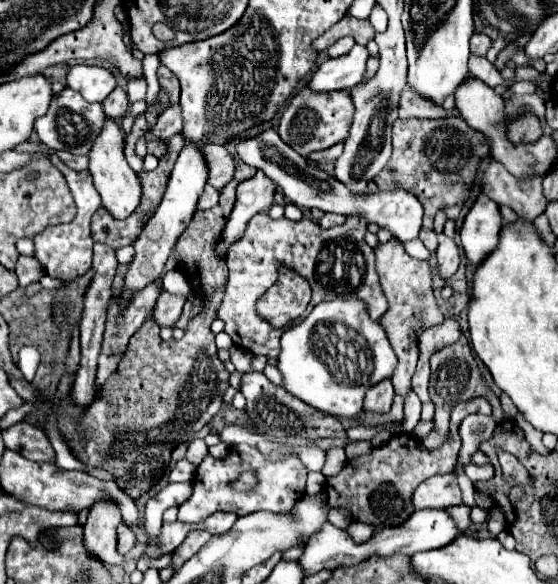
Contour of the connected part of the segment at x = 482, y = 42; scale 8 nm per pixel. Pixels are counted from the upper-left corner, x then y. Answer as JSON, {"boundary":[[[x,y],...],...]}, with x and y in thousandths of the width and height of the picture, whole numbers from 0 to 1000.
{"boundary":[[[849,58],[842,68],[842,86],[846,92],[857,92],[857,96],[871,96],[878,79],[882,79],[882,68],[871,65],[871,58]]]}

